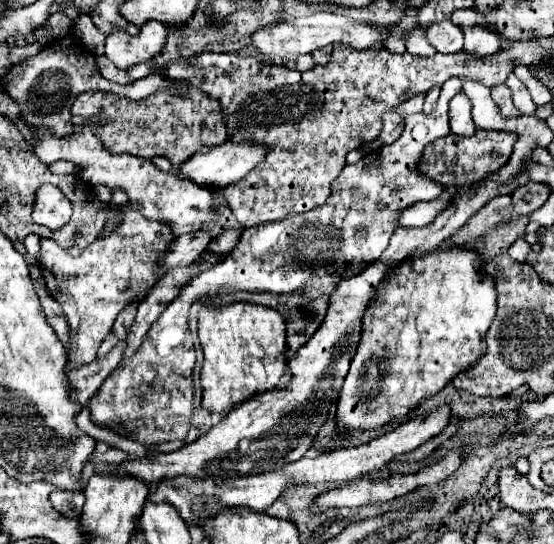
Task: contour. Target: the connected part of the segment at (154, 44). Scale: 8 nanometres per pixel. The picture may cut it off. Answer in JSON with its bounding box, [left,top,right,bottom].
[105,20,167,68]

